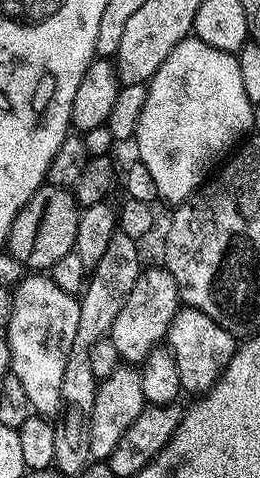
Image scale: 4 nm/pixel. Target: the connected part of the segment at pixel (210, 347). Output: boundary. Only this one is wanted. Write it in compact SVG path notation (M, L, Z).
M182 305L169 325L167 335L168 349L172 350L175 362L179 364L179 380L181 389L186 395L204 396L213 385L221 379L227 364L231 364L239 342L227 328L219 328L211 316L199 312L195 308Z

